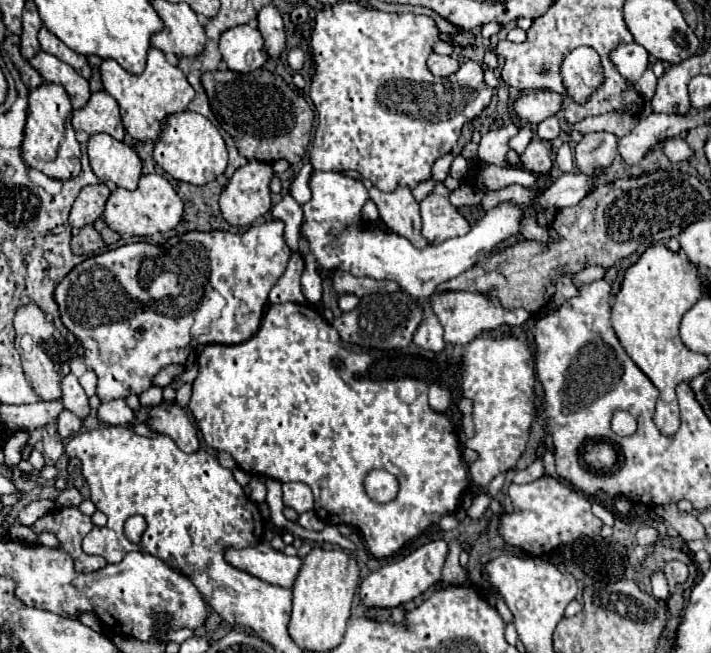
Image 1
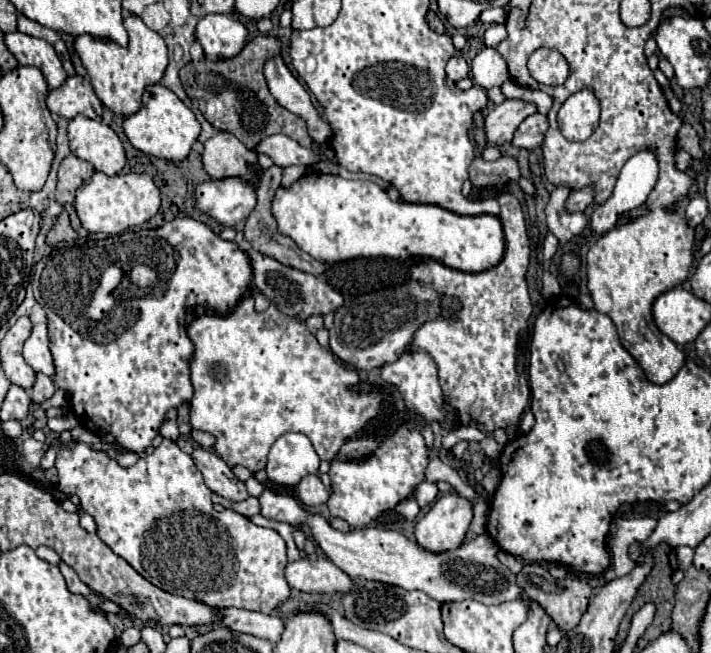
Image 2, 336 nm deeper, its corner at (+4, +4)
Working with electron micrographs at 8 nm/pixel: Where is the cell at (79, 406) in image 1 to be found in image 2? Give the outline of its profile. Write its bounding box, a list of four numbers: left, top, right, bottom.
[23,323,53,375]

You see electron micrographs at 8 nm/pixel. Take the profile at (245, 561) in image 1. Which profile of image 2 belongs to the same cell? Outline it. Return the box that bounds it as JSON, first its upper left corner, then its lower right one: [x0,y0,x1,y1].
[285,559,353,593]

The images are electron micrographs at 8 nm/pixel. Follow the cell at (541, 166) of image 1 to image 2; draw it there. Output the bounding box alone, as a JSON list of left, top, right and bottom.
[469,157,521,187]

